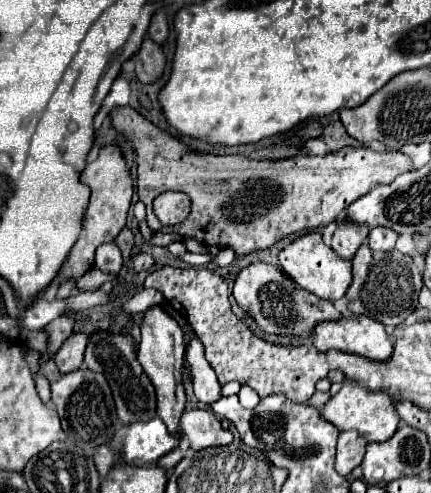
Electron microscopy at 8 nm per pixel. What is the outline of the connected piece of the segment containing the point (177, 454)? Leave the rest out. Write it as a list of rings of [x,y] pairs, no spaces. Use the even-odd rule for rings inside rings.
[[[176,448],[173,451],[170,451],[163,457],[158,462],[158,465],[163,467],[165,470],[170,471],[173,469],[176,464],[182,460],[185,456],[185,452]]]

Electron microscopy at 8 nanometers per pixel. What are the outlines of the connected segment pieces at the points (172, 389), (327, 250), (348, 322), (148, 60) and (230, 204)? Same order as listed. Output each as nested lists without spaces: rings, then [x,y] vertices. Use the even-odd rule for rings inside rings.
[[[161,307],[147,309],[145,319],[139,325],[141,329],[141,343],[137,351],[137,359],[143,365],[147,377],[151,379],[155,393],[157,393],[157,415],[161,421],[167,425],[167,429],[177,431],[179,429],[179,419],[185,411],[185,389],[183,389],[183,331],[177,325],[177,321],[165,313]]]
[[[317,231],[297,237],[285,249],[281,249],[277,257],[287,277],[291,277],[299,287],[307,289],[309,293],[321,299],[327,299],[327,301],[341,299],[347,293],[347,287],[351,285],[351,263],[347,259],[341,259],[331,247],[327,247],[321,239],[321,233]]]
[[[365,315],[341,317],[337,321],[323,321],[321,325],[315,325],[313,345],[321,351],[339,349],[375,361],[387,361],[393,347],[385,327]]]
[[[149,37],[143,41],[143,47],[141,51],[133,57],[135,61],[135,71],[137,71],[137,79],[145,85],[149,83],[155,83],[163,71],[165,71],[165,63],[167,63],[167,57],[161,49],[161,45],[157,45],[155,41],[151,41]]]
[[[115,107],[115,109],[111,111],[111,121],[113,121],[113,127],[115,127],[117,131],[125,133],[125,135],[133,141],[133,147],[135,147],[135,151],[137,151],[137,171],[139,171],[139,175],[137,175],[137,193],[139,193],[139,199],[147,205],[147,225],[149,225],[153,231],[167,231],[167,233],[173,231],[173,233],[181,233],[183,237],[195,237],[195,239],[199,239],[199,241],[205,243],[205,245],[231,247],[231,249],[235,249],[237,257],[239,257],[239,255],[247,255],[247,253],[251,253],[251,251],[267,249],[267,247],[275,245],[277,241],[281,241],[281,239],[287,237],[287,235],[301,233],[301,231],[311,231],[311,229],[317,229],[317,227],[325,227],[327,223],[335,221],[335,219],[339,217],[339,213],[343,213],[353,201],[357,201],[359,197],[363,197],[373,185],[387,185],[387,183],[391,183],[397,175],[415,169],[411,157],[407,157],[407,155],[401,153],[401,151],[373,151],[373,149],[369,149],[369,147],[345,147],[345,149],[335,151],[335,153],[329,153],[329,155],[325,155],[325,157],[299,153],[299,155],[295,155],[295,157],[291,157],[291,159],[283,159],[283,161],[255,161],[255,159],[247,159],[247,157],[243,157],[243,155],[211,155],[211,153],[195,153],[195,155],[193,155],[179,139],[173,139],[169,133],[161,131],[159,127],[155,127],[153,123],[149,123],[145,117],[141,117],[141,115],[139,115],[137,111],[133,111],[131,107]],[[163,191],[183,191],[183,193],[187,193],[187,195],[191,197],[191,213],[189,213],[189,217],[187,217],[179,227],[163,227],[163,225],[159,223],[159,219],[155,217],[155,213],[153,213],[153,205],[151,205],[151,203],[153,203],[153,199],[155,199],[159,193],[163,193]]]

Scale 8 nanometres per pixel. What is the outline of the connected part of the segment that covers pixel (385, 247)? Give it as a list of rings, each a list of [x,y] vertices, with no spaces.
[[[373,227],[369,231],[367,243],[375,251],[393,251],[395,249],[395,239],[397,239],[395,231],[391,231],[387,227]]]

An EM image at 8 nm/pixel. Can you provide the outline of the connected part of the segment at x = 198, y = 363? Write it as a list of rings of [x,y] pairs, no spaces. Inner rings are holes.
[[[193,337],[189,347],[187,347],[187,361],[191,361],[195,397],[205,405],[211,405],[211,403],[219,401],[221,385],[219,385],[211,365],[207,365],[207,359],[203,355],[203,345],[199,343],[197,337]]]

